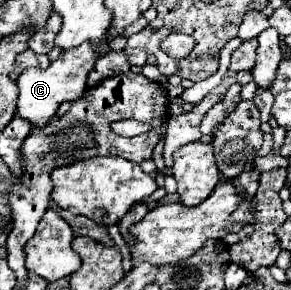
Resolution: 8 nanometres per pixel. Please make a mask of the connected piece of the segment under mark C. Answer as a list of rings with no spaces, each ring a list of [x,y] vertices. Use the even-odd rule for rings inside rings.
[[[81,44],[79,48],[71,48],[63,52],[55,62],[51,62],[45,70],[43,68],[27,68],[19,80],[19,98],[17,98],[17,114],[27,118],[33,126],[45,126],[49,118],[55,114],[61,102],[77,100],[83,96],[87,88],[87,74],[95,66],[95,48],[91,44]]]

